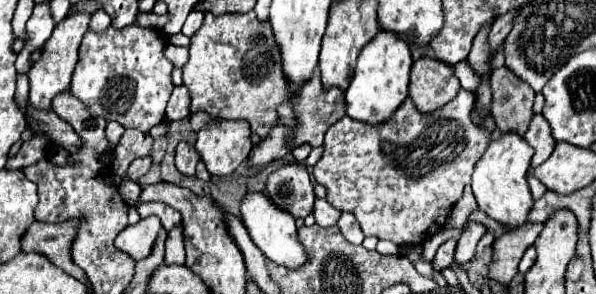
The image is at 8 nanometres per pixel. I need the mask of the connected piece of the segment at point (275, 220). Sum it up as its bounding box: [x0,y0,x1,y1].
[241,192,307,268]

